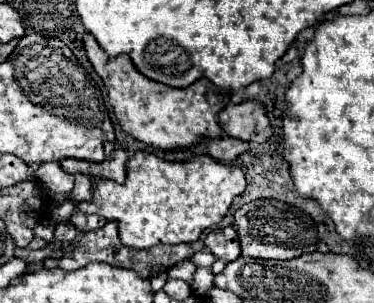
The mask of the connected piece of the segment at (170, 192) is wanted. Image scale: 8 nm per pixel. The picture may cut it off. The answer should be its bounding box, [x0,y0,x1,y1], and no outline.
[79,151,245,249]

